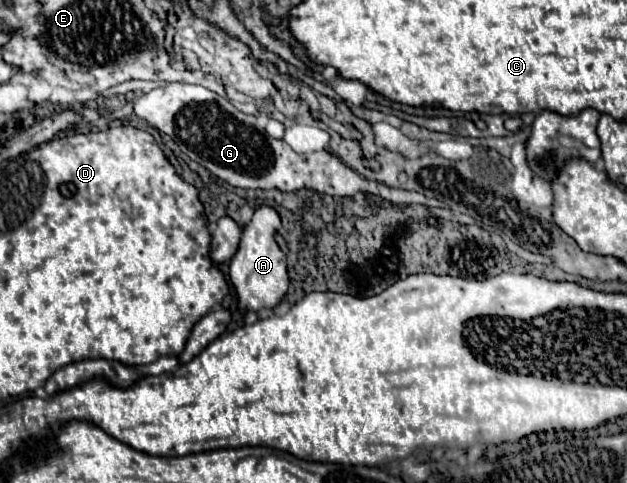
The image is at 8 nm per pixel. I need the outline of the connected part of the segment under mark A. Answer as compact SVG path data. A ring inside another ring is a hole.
M272 207L256 209L250 225L242 233L238 253L230 261L230 281L238 295L240 313L248 311L258 313L262 309L274 309L288 293L290 277L288 277L286 255L280 251L278 243L274 241L274 231L278 229L278 223L280 223L278 213Z

